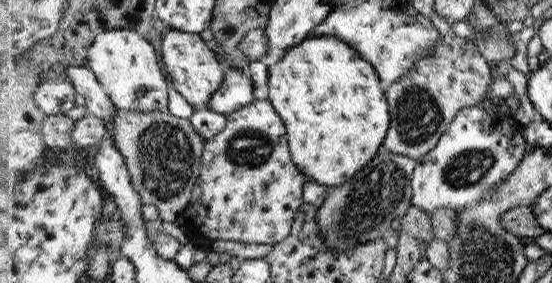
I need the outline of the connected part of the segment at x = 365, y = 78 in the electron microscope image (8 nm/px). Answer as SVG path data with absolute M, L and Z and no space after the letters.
M310 36L301 44L296 45L286 52L283 59L269 67L268 100L275 107L275 111L280 113L280 118L284 117L284 125L288 125L288 139L292 141L292 153L294 154L295 165L308 177L312 182L320 183L328 187L342 185L351 180L356 172L359 172L366 164L370 163L378 155L378 148L383 145L390 129L390 115L388 115L388 105L386 105L386 95L384 89L378 83L378 76L375 67L365 58L359 56L358 51L348 46L346 42L339 41L338 38L331 36Z

